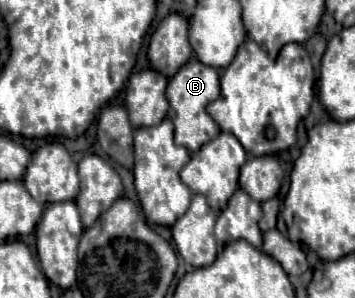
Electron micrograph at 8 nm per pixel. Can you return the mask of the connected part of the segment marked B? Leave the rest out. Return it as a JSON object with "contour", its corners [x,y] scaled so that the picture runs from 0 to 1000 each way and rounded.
{"contour":[[[535,195],[473,275],[468,329],[479,349],[479,403],[490,409],[490,470],[496,483],[530,497],[535,510],[558,510],[569,483],[586,470],[603,470],[620,450],[620,430],[580,376],[580,356],[620,322],[620,275],[614,275],[614,235],[580,215],[563,215],[563,201]]]}

